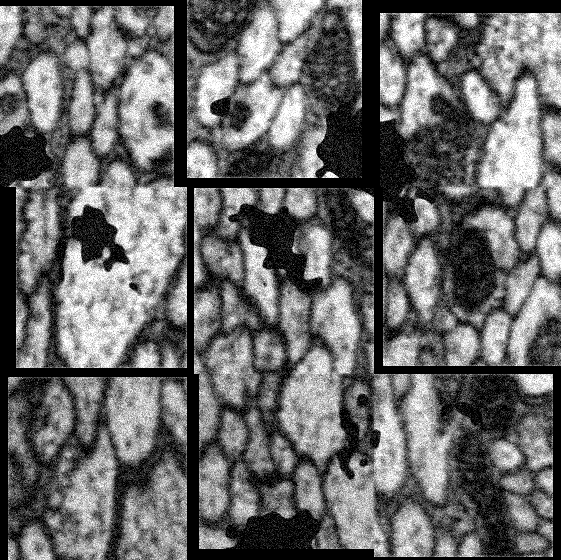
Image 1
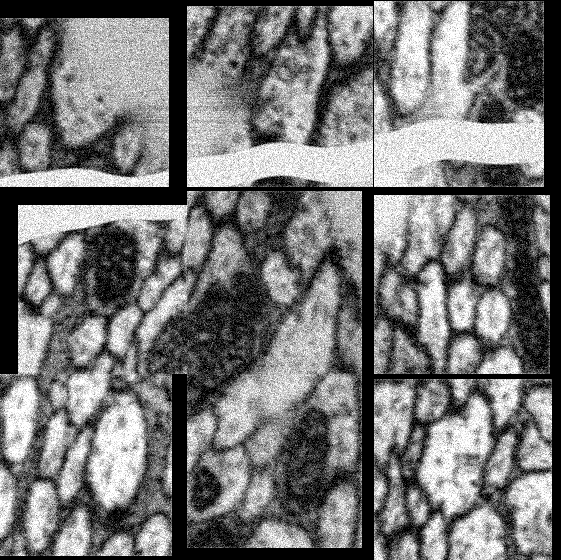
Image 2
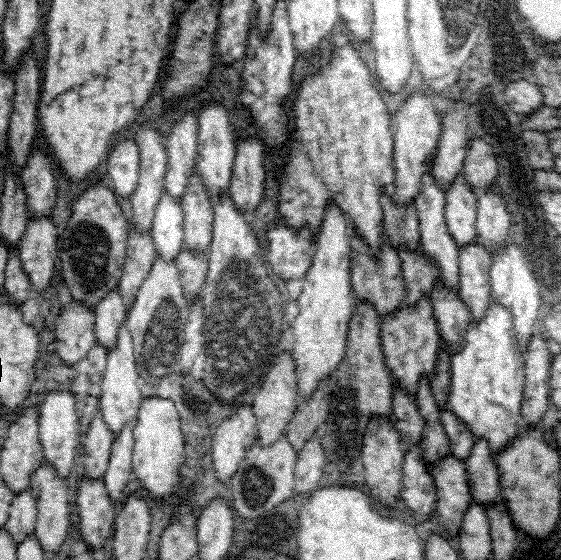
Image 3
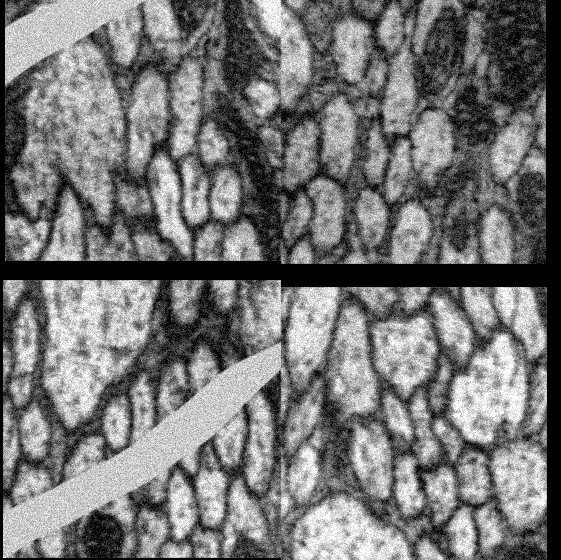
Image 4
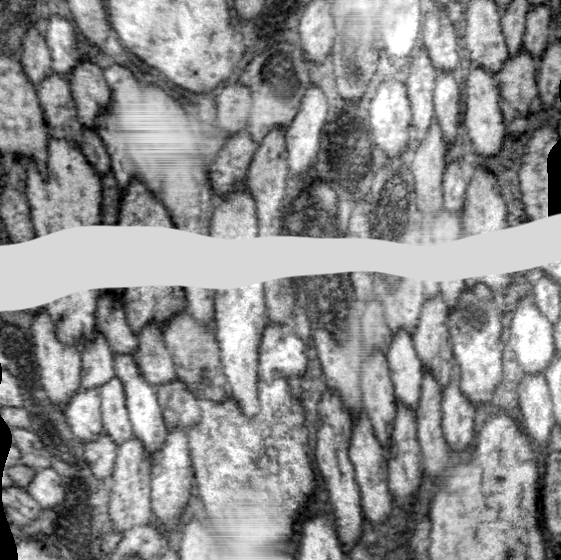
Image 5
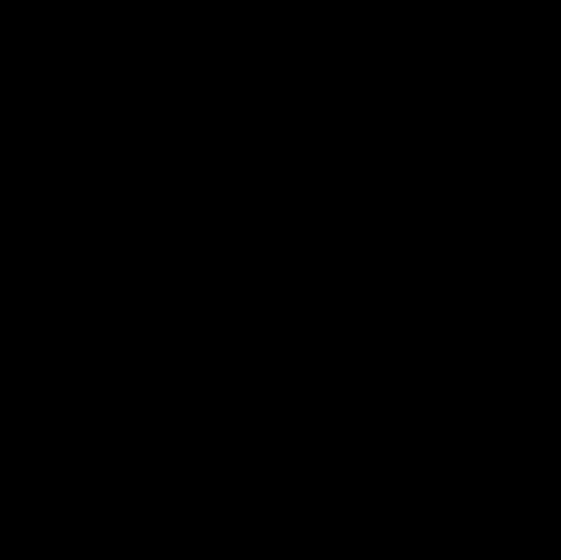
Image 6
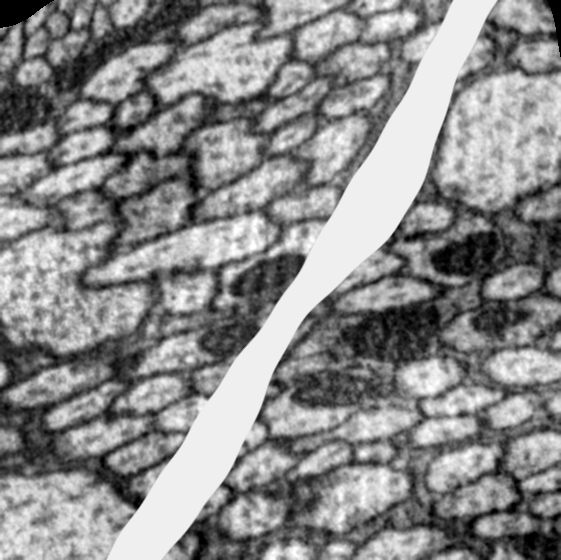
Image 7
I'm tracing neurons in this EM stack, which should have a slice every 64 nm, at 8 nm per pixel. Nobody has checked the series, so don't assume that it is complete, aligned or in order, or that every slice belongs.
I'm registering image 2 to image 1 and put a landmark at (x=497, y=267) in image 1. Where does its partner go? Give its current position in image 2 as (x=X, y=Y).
(x=138, y=276)

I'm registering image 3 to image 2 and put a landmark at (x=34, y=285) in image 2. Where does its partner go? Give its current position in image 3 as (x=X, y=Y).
(x=12, y=297)

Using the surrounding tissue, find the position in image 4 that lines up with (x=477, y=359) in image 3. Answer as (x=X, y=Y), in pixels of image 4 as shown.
(x=480, y=392)

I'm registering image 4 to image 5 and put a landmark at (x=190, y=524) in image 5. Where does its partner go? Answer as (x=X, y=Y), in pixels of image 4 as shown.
(x=129, y=45)

